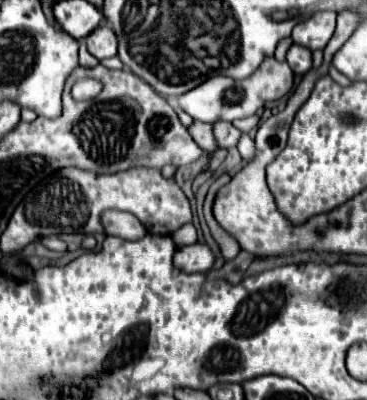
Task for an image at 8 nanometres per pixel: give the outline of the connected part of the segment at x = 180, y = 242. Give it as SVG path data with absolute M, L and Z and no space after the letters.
M192 223L183 225L173 233L173 240L177 246L189 245L197 242L197 230Z

